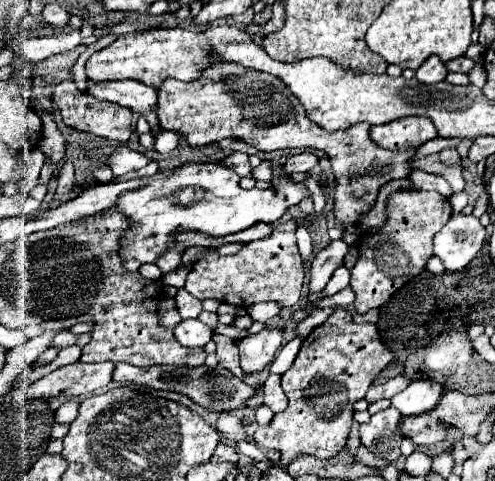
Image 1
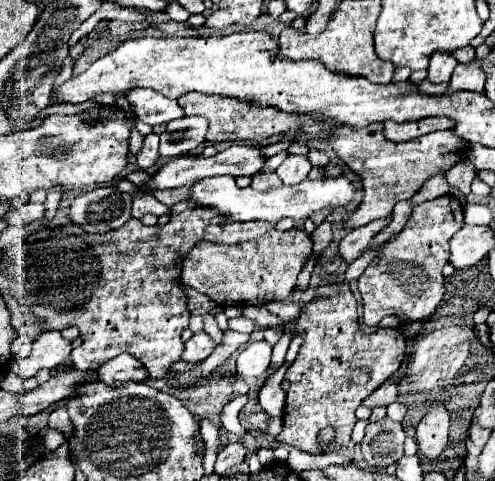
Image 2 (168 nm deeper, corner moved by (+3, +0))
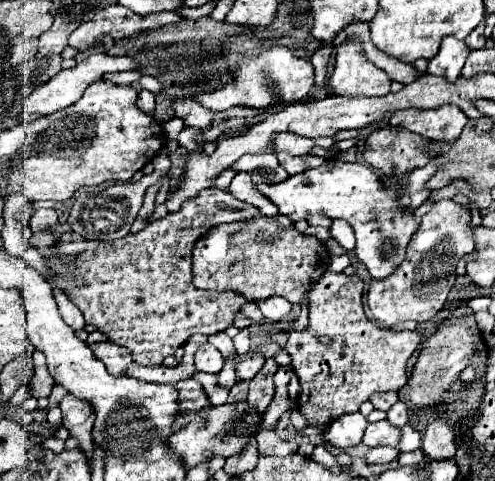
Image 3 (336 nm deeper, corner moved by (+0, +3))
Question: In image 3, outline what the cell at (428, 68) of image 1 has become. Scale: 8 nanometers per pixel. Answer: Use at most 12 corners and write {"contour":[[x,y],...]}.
{"contour":[[455,37],[443,39],[427,73],[459,79],[469,49]]}

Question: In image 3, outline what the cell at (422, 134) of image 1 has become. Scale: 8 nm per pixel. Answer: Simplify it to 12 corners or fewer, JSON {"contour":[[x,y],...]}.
{"contour":[[459,107],[399,110],[389,124],[431,139],[434,155],[467,125]]}

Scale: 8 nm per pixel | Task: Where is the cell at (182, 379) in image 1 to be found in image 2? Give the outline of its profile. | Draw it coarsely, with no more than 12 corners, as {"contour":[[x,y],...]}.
{"contour":[[128,352],[104,362],[98,378],[106,384],[144,382],[144,366]]}

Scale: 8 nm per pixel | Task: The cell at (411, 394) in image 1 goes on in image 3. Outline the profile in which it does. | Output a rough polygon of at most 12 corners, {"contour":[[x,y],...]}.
{"contour":[[397,401],[387,411],[387,421],[395,427],[407,423],[407,407]]}

